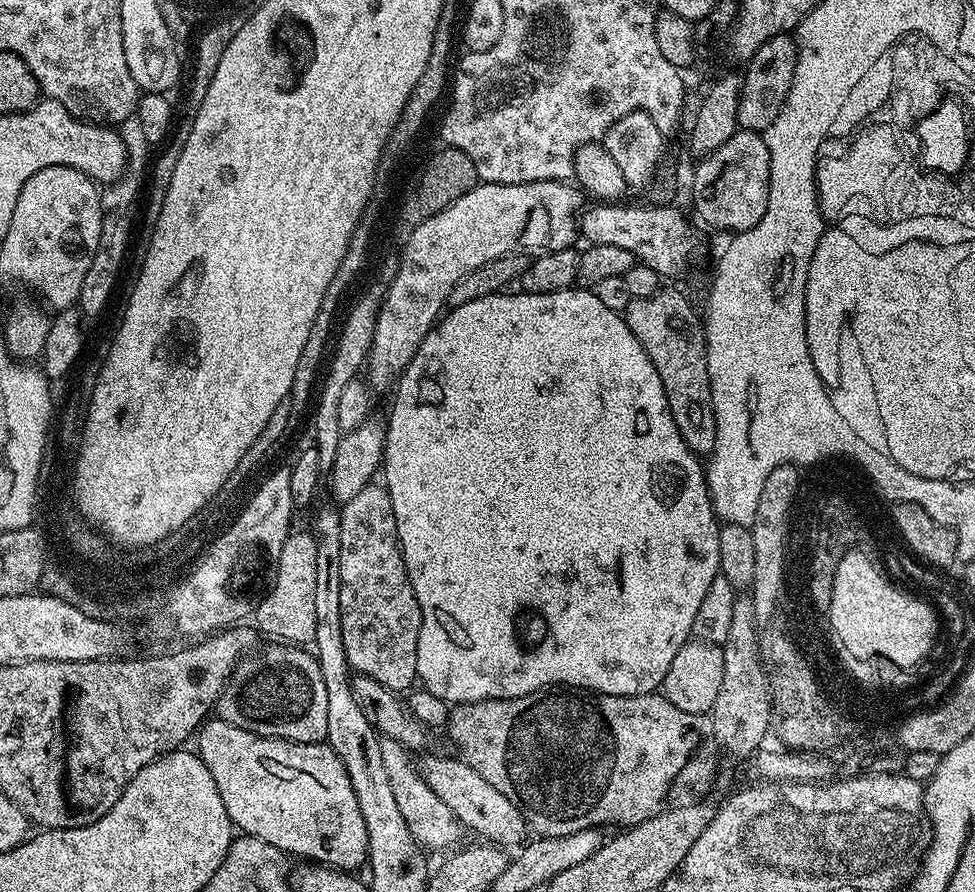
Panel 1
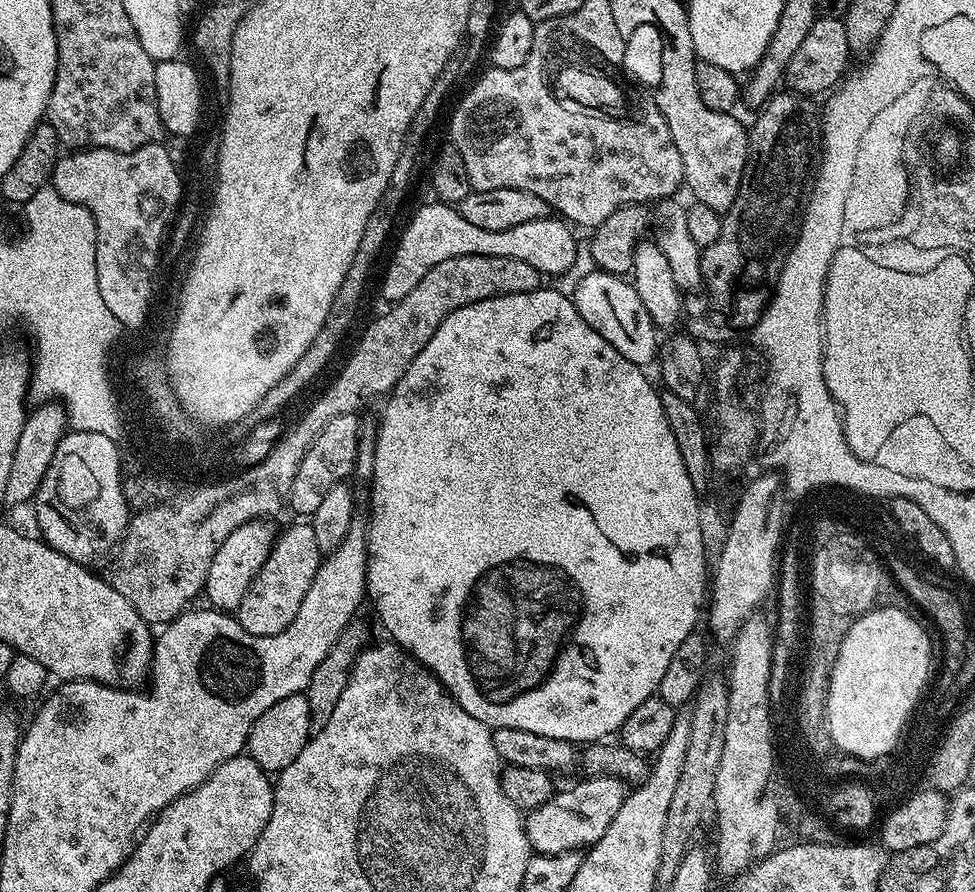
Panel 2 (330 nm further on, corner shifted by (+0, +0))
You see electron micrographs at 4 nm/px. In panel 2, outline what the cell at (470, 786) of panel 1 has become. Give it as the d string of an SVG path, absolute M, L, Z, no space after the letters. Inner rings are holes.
M588 776L581 784L568 788L565 792L557 791L552 799L542 806L531 809L523 817L524 829L533 853L542 856L557 856L563 852L587 850L610 830L614 814L622 810L626 795L625 781L617 776Z

